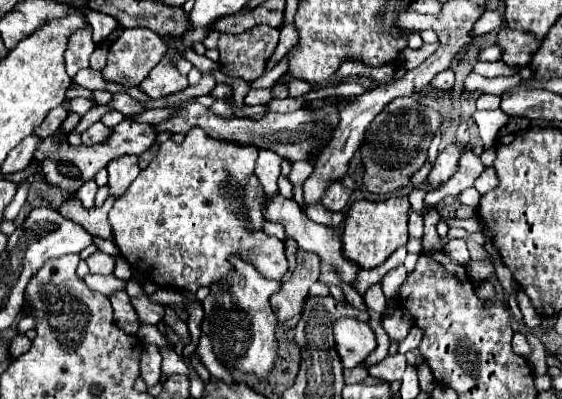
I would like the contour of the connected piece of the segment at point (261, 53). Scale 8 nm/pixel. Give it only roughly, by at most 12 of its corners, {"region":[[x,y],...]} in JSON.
{"region":[[255,25],[219,35],[219,69],[255,81],[279,29]]}

